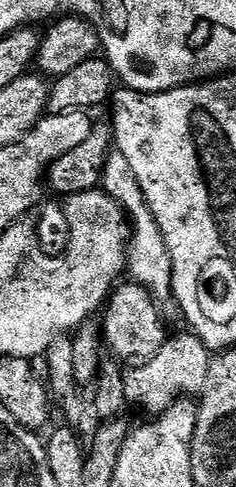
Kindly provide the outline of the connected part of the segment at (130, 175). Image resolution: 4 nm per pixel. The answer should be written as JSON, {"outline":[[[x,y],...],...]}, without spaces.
{"outline":[[[112,151],[104,163],[102,180],[100,182],[102,192],[107,193],[112,199],[120,203],[122,210],[130,222],[130,243],[126,250],[126,268],[129,276],[137,284],[149,291],[155,302],[170,301],[174,288],[172,287],[172,259],[168,251],[168,243],[164,243],[164,235],[160,231],[160,223],[156,223],[156,215],[152,207],[144,199],[144,191],[137,181],[128,159],[117,151]]]}

